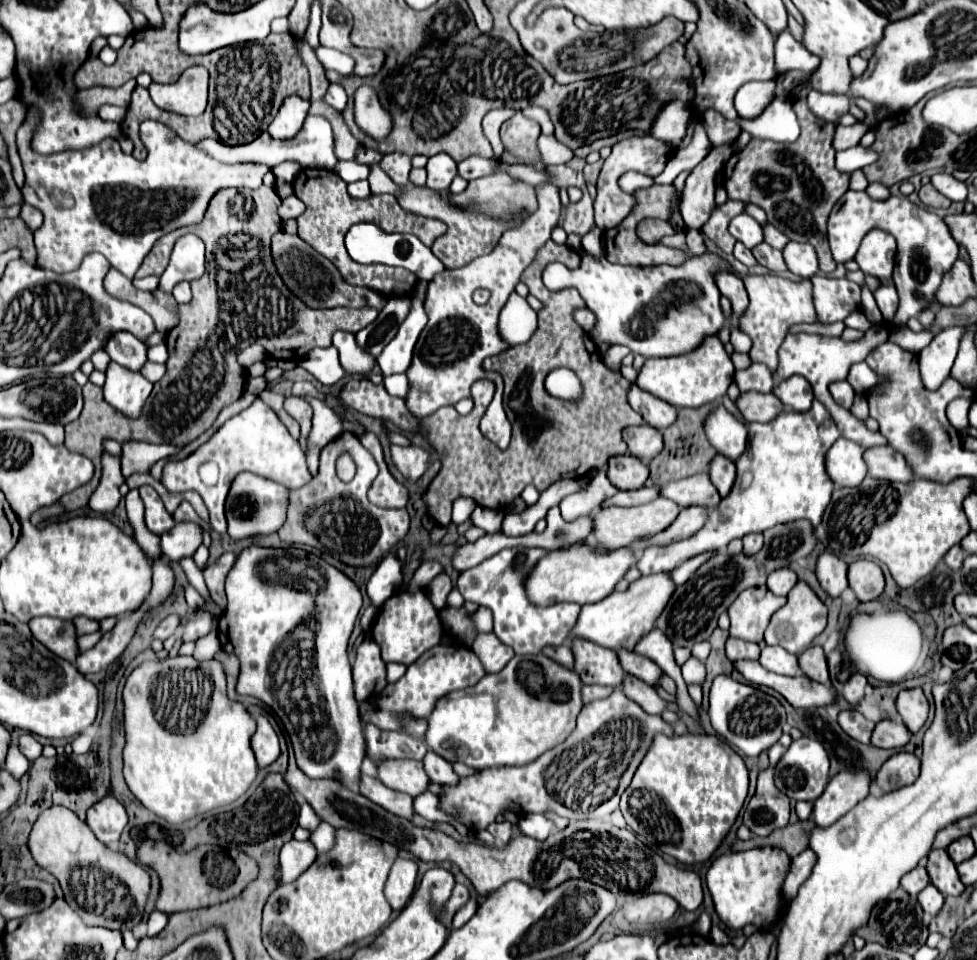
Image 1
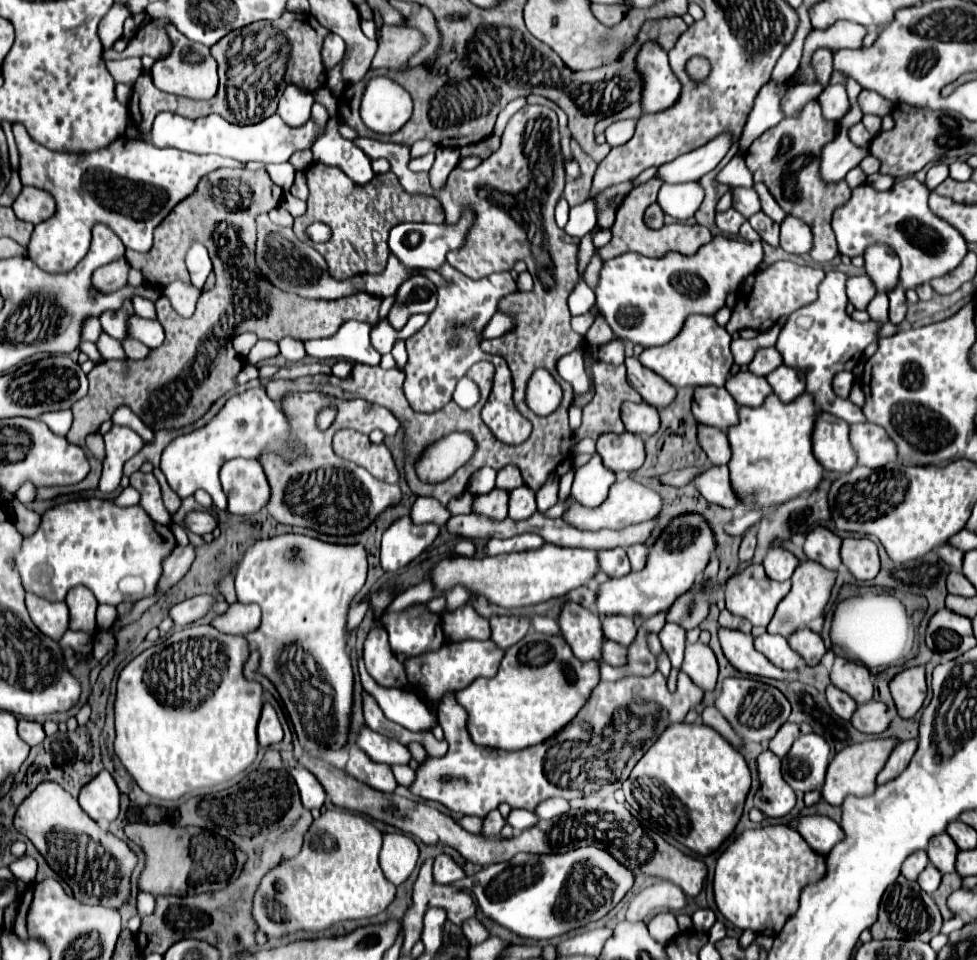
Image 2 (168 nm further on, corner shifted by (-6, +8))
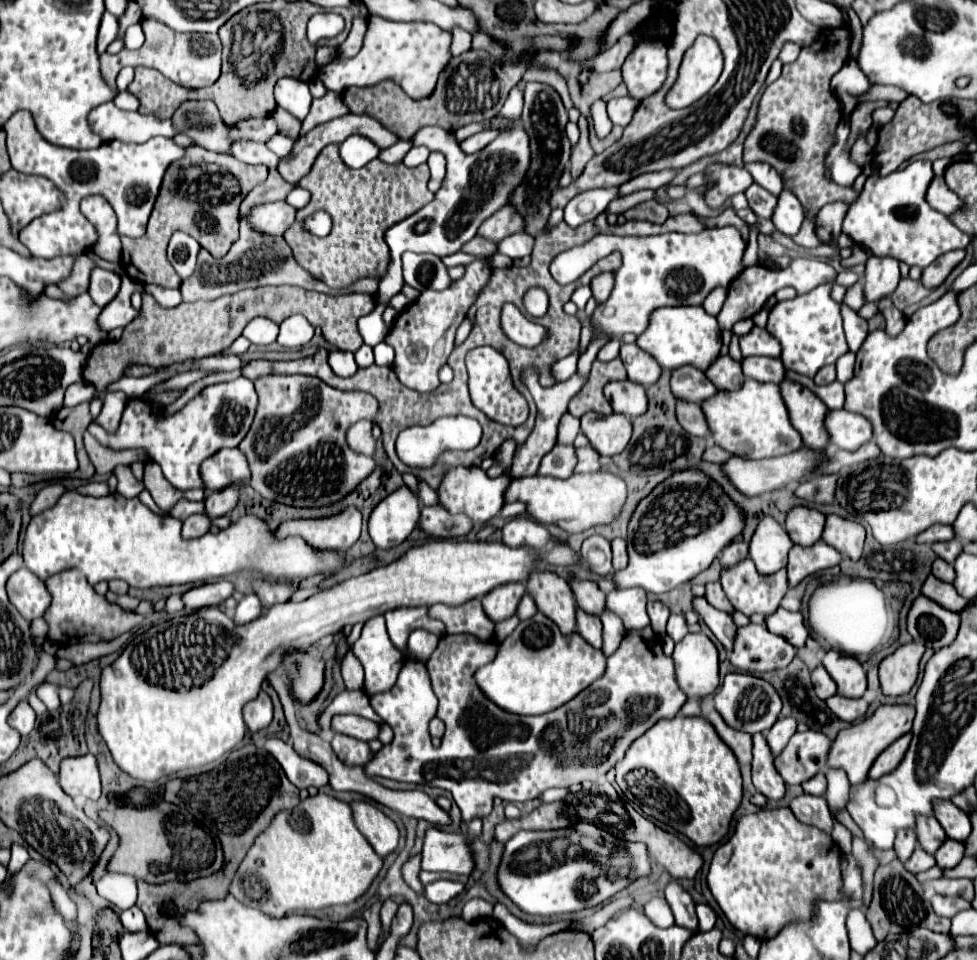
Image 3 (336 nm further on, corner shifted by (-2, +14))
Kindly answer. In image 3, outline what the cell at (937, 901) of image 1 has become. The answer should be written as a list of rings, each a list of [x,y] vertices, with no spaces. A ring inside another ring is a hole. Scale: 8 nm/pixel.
[[[920,846],[914,850],[914,856],[910,856],[910,860],[906,860],[906,870],[912,872],[912,874],[918,874],[918,872],[924,872],[928,868],[932,868],[936,864],[934,856],[930,856],[928,852],[924,852]]]

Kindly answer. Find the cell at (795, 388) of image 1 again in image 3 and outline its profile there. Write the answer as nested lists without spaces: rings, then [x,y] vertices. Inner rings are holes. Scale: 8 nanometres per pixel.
[[[748,356],[742,358],[742,372],[746,378],[754,378],[758,382],[774,382],[780,384],[786,378],[784,366],[778,358],[762,358],[762,356]]]

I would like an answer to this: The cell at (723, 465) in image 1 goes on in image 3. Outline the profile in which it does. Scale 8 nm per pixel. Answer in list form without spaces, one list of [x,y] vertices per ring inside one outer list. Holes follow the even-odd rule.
[[[676,400],[676,416],[686,432],[694,436],[710,438],[710,430],[708,430],[704,412],[698,404],[686,404],[686,400]]]

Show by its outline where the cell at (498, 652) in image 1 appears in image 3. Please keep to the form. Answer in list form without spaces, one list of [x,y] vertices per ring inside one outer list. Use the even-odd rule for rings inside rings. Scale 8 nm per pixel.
[[[506,584],[506,588],[494,588],[490,596],[482,598],[484,612],[494,620],[500,622],[512,614],[516,614],[516,606],[526,592],[526,584]]]

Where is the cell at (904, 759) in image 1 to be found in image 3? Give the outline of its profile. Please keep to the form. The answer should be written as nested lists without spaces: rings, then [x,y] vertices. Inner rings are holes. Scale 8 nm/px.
[[[908,732],[908,734],[900,736],[894,744],[890,744],[890,746],[876,758],[876,762],[872,764],[868,776],[870,776],[870,778],[882,778],[884,774],[890,774],[892,770],[896,770],[898,764],[902,762],[902,758],[904,758],[908,746],[910,746],[910,740],[912,740],[912,734]]]

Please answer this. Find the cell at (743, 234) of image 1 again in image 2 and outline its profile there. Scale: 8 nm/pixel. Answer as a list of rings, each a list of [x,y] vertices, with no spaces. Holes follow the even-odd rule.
[[[734,188],[734,208],[748,220],[752,218],[758,210],[760,210],[760,202],[758,202],[758,194],[754,188]]]

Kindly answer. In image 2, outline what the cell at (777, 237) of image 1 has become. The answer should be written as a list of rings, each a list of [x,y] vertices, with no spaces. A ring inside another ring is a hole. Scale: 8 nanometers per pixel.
[[[754,184],[754,190],[756,190],[756,192],[758,192],[758,196],[760,196],[762,212],[764,212],[768,218],[774,218],[774,222],[782,224],[782,220],[786,218],[786,214],[784,214],[784,210],[776,204],[776,200],[770,196],[768,188],[766,188],[764,184]]]

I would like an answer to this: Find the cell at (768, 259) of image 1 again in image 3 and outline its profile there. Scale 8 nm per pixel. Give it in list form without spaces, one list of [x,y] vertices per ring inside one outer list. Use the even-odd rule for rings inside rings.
[[[752,184],[746,190],[746,198],[748,198],[748,204],[756,212],[758,218],[762,218],[762,220],[772,218],[772,212],[774,212],[774,206],[776,206],[776,196],[774,194],[766,192],[760,184]]]

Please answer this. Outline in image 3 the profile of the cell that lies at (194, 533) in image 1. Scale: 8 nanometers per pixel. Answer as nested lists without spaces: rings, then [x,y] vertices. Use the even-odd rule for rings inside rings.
[[[230,484],[230,488],[224,488],[222,492],[212,492],[210,498],[206,498],[206,514],[210,518],[218,518],[232,512],[238,504],[242,488],[244,484]]]

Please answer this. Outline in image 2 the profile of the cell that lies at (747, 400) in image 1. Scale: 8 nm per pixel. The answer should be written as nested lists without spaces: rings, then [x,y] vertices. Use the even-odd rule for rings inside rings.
[[[738,372],[736,376],[730,376],[726,382],[726,390],[732,394],[738,406],[752,408],[762,406],[762,402],[772,394],[772,388],[766,378],[754,376],[752,372]]]

